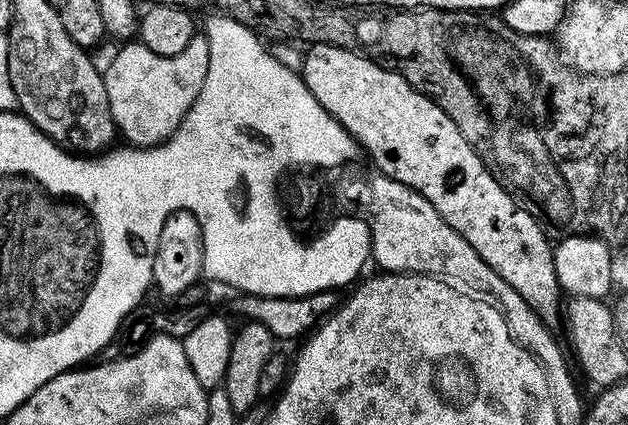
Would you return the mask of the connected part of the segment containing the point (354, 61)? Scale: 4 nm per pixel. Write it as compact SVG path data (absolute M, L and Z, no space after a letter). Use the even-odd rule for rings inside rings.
M314 44L308 49L305 65L299 68L299 75L305 81L307 90L340 122L362 149L369 151L376 171L383 176L405 183L434 206L447 223L459 232L475 248L479 257L491 266L508 285L522 295L522 298L546 322L557 316L557 299L563 296L563 289L557 282L554 245L540 220L536 220L526 208L513 199L511 193L485 168L485 163L463 138L463 134L451 122L444 110L415 90L398 72L334 44Z

